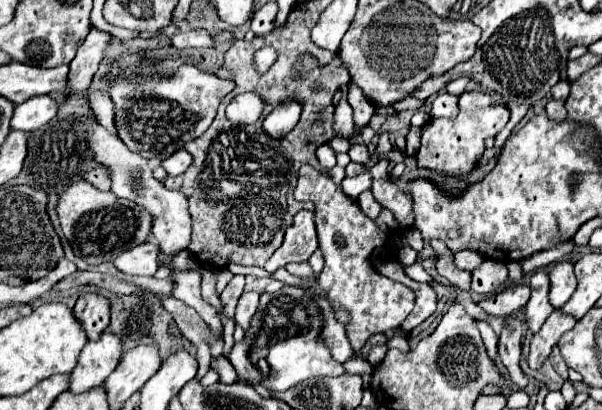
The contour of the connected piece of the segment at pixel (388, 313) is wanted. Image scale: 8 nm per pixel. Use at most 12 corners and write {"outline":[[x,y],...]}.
{"outline":[[301,167],[295,199],[313,213],[325,267],[317,279],[349,309],[361,351],[399,329],[409,287],[379,275],[387,233],[331,181]]}

